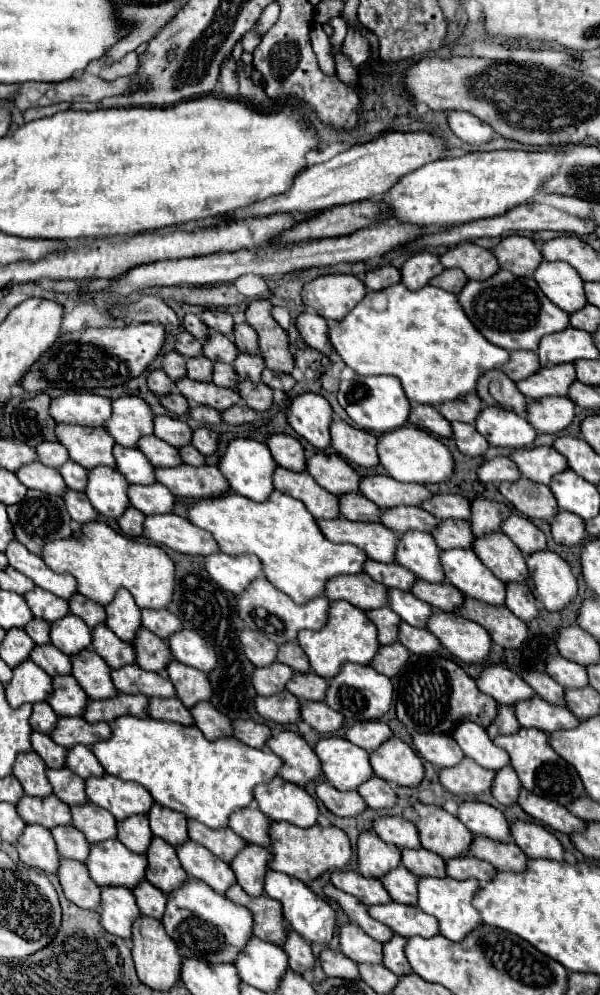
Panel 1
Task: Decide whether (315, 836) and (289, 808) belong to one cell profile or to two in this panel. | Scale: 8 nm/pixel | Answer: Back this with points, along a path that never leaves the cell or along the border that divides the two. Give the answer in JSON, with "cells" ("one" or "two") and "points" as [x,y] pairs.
{"cells":"two","points":[[272,821],[285,821],[289,822],[289,824],[300,826],[301,828],[310,828],[311,826],[315,826],[315,824],[318,824]]}

